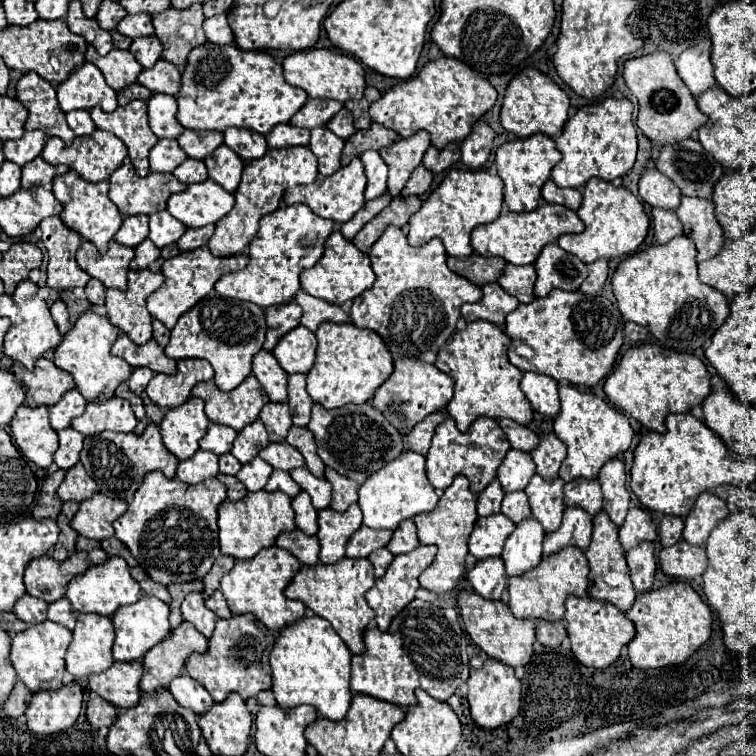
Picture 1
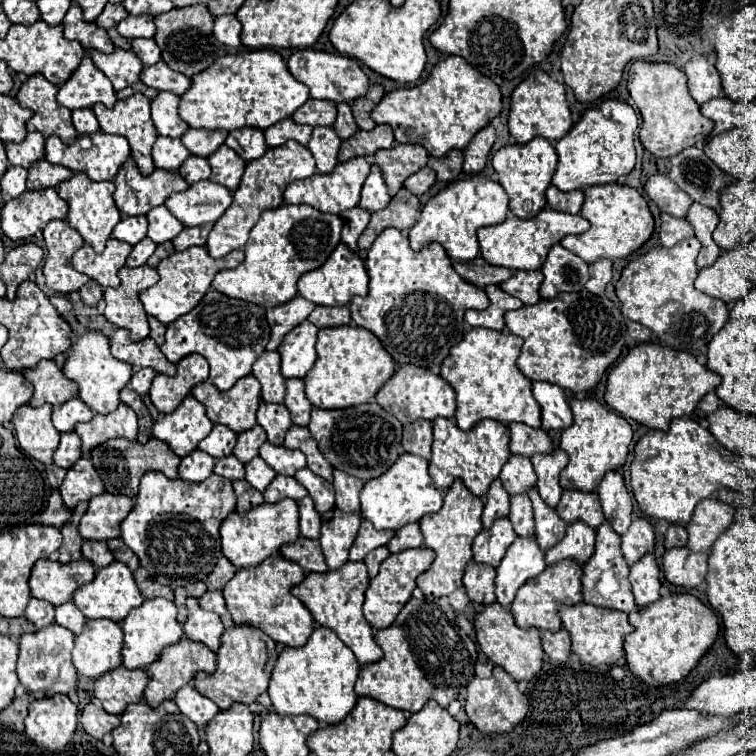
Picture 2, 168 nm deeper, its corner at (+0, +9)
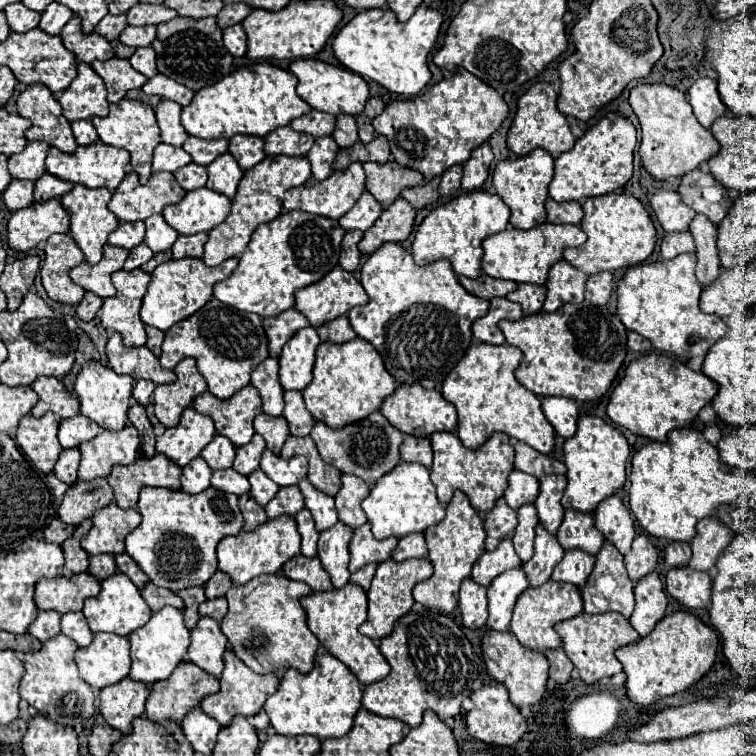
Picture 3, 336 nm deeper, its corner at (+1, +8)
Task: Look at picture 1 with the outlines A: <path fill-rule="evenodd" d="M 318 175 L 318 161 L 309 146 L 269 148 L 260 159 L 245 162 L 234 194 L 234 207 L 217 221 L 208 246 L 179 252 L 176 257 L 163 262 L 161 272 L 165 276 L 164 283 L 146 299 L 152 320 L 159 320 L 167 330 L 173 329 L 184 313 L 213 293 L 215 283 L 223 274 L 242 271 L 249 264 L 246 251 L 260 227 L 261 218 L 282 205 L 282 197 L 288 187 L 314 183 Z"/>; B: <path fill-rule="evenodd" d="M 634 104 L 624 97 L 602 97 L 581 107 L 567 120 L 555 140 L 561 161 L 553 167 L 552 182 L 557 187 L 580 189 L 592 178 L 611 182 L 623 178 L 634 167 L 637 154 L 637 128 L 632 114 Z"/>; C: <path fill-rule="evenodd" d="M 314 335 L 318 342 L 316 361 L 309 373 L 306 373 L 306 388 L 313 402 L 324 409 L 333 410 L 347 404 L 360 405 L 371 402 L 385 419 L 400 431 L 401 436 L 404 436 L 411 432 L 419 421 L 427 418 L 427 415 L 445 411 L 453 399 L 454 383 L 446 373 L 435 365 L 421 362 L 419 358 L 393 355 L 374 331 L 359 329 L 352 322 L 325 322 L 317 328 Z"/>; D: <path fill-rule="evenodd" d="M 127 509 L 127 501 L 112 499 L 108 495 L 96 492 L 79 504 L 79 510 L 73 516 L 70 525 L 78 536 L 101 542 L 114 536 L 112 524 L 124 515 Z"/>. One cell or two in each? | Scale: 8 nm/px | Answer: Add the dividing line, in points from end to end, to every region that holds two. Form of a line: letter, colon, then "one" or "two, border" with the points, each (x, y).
A: two, border (208, 246), (207, 248), (215, 256), (230, 256), (239, 252), (245, 253)
B: one
C: two, border (395, 356), (393, 358), (393, 370), (374, 391), (371, 401)
D: one

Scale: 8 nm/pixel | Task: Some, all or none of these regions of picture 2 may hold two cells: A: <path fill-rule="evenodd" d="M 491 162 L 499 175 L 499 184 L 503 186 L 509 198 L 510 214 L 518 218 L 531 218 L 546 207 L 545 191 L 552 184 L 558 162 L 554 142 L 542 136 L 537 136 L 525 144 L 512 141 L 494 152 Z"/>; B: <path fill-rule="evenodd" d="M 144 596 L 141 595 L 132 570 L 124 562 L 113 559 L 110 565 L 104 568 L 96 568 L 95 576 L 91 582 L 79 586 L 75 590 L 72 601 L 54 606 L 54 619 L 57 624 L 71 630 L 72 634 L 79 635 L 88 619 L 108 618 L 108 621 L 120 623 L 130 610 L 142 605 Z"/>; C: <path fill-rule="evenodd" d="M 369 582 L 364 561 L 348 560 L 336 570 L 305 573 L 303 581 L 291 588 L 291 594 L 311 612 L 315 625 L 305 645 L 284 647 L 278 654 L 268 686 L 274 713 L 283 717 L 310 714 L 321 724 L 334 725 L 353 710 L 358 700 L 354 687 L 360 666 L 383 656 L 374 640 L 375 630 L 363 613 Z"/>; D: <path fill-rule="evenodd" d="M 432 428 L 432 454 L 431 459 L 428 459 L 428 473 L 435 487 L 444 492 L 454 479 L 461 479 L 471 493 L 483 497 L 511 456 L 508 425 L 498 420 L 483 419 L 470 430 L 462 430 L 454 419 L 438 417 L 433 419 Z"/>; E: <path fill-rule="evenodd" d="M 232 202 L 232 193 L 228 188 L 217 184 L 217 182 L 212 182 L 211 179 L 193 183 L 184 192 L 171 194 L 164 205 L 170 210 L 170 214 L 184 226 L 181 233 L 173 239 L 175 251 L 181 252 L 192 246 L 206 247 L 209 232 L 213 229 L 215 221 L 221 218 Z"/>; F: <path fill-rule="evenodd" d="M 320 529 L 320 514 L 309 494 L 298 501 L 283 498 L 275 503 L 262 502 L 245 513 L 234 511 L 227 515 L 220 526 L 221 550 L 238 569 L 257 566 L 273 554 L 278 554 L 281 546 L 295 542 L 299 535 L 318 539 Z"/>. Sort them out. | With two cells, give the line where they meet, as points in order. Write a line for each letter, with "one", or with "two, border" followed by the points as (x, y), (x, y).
A: one
B: two, border (71, 601), (79, 610), (88, 618)
C: two, border (315, 624), (330, 627), (351, 650), (360, 665)
D: one
E: two, border (213, 223), (206, 222), (184, 227)
F: two, border (298, 501), (297, 512), (300, 534)

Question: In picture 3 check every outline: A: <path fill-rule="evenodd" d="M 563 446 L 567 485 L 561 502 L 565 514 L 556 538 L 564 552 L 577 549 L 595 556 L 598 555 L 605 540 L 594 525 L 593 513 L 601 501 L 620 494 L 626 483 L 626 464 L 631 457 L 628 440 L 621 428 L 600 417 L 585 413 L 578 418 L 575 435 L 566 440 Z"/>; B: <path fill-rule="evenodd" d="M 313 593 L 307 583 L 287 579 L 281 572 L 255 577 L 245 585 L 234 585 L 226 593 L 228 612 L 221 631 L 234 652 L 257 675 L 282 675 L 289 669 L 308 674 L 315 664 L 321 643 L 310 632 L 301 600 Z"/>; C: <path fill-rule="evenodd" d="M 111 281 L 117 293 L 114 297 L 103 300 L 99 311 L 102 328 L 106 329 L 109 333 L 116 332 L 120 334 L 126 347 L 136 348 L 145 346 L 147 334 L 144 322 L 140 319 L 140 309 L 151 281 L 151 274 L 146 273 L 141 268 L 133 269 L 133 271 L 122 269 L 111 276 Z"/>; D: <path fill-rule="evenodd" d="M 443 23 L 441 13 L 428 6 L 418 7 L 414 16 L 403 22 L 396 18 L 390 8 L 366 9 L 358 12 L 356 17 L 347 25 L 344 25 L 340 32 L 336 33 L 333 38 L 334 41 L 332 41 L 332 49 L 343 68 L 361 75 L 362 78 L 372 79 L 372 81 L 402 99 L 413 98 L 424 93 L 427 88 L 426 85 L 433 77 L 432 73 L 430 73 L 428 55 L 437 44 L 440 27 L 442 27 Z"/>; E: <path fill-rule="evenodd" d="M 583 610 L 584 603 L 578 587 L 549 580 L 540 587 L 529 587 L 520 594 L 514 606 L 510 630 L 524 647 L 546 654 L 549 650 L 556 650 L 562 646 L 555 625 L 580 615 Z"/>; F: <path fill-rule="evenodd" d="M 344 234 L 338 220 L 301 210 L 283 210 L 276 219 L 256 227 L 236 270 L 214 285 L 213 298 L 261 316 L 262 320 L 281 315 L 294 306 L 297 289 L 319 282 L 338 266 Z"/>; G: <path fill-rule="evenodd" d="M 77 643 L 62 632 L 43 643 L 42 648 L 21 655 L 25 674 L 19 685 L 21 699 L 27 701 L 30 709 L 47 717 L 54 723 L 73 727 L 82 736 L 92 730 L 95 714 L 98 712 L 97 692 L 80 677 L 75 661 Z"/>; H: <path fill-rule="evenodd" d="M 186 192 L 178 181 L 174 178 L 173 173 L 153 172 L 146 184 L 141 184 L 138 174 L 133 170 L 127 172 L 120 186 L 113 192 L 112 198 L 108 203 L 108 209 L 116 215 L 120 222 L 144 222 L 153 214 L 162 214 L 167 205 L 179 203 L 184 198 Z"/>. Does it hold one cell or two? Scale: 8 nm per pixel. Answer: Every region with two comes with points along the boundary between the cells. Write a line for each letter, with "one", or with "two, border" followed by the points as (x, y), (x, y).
A: two, border (565, 510), (571, 508), (592, 515)
B: one
C: one
D: one
E: one
F: one
G: one
H: one

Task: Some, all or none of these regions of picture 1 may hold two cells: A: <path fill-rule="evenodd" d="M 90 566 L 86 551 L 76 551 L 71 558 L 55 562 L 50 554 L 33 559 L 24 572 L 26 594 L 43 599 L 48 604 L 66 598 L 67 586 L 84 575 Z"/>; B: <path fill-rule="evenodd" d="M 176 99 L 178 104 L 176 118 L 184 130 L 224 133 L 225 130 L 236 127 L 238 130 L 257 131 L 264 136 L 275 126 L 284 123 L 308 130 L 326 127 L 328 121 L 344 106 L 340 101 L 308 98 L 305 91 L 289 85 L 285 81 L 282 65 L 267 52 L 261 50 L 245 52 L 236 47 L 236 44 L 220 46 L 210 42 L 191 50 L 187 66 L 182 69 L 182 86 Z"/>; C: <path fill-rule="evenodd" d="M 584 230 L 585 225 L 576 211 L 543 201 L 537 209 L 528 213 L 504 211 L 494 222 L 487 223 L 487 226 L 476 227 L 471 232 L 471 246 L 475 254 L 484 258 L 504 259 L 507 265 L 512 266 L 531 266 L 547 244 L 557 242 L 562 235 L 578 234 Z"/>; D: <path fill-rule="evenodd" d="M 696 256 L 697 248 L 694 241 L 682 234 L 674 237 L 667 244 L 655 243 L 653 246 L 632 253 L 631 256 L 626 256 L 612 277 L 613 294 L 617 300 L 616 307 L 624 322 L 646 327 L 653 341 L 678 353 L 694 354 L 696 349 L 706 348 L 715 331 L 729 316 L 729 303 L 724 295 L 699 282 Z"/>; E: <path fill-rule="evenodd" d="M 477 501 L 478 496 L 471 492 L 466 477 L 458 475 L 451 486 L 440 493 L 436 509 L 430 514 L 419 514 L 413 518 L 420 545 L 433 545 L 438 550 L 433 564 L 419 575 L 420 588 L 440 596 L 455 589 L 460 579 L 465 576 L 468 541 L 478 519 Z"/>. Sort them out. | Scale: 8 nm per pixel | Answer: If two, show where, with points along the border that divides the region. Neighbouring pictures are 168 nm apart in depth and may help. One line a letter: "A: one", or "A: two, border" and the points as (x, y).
A: one
B: two, border (308, 98), (288, 121), (289, 123)
C: one
D: one
E: one

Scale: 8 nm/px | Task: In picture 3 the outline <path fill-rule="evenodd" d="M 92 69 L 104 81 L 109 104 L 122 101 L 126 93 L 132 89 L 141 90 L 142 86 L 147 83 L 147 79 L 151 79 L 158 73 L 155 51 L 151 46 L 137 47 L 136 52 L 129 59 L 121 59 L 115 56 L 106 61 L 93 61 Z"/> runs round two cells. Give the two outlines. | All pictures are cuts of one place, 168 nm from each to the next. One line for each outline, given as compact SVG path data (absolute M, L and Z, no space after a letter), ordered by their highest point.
M151 46L137 47L129 60L132 68L145 75L147 79L151 79L158 73L155 51Z
M112 57L106 61L93 61L92 69L104 81L109 104L118 103L132 89L141 90L147 77L132 68L129 59Z

